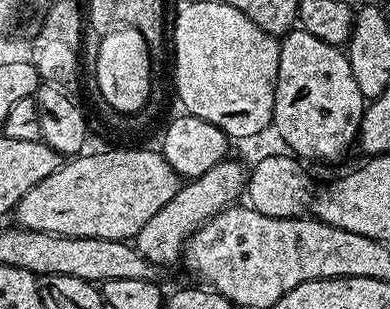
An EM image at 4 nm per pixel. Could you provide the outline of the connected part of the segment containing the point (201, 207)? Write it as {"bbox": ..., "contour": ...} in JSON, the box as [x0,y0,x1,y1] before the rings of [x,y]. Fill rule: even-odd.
{"bbox":[134,159,246,266],"contour":[[[232,159],[219,160],[213,168],[206,170],[206,174],[181,183],[178,194],[174,194],[174,198],[170,198],[170,202],[166,202],[166,206],[162,206],[162,210],[158,210],[158,214],[154,214],[142,230],[138,230],[134,247],[142,258],[146,258],[146,262],[157,266],[172,264],[175,260],[177,263],[196,229],[201,228],[211,216],[217,216],[222,209],[235,205],[239,196],[241,199],[246,188],[246,168]]]}

